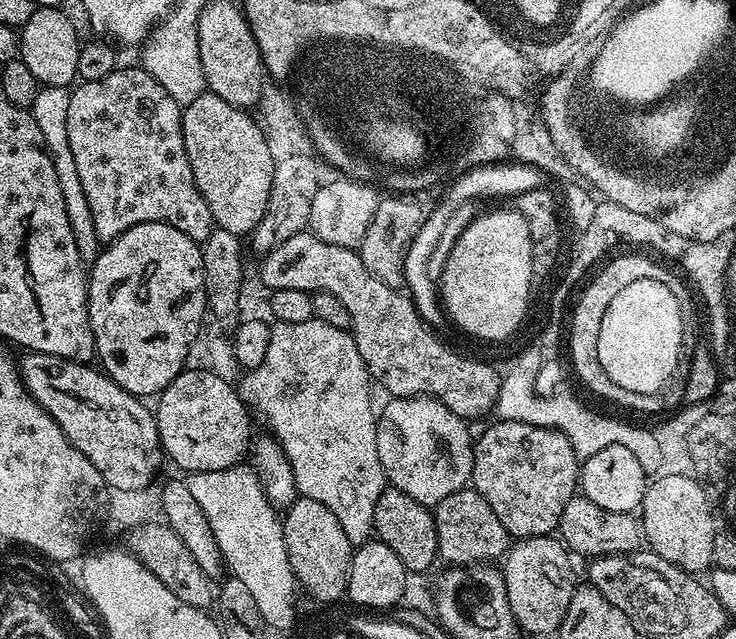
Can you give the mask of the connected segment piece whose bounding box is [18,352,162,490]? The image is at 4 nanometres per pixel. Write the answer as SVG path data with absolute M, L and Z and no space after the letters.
M28 352L19 357L20 379L26 390L58 422L69 442L102 474L109 488L142 490L153 483L162 461L156 418L139 396L131 396L99 367L54 354Z

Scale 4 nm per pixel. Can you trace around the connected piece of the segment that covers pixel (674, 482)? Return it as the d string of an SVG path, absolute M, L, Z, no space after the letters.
M657 475L644 491L644 502L638 509L647 547L666 558L666 562L693 574L707 573L713 567L712 529L718 526L706 510L709 493L703 487L694 478Z

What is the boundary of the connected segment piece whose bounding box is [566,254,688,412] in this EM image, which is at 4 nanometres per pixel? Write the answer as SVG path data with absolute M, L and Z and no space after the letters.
M637 254L630 256L616 256L584 289L580 292L580 297L576 300L576 305L571 305L570 315L566 320L566 356L570 361L570 368L576 371L576 376L593 392L596 396L601 396L604 400L609 400L612 404L617 404L620 408L633 408L636 412L660 412L667 406L668 400L664 397L663 391L651 392L650 394L634 394L634 390L622 390L618 382L610 382L610 374L602 370L602 362L598 362L598 330L602 330L602 317L606 315L606 309L610 302L614 302L615 296L630 282L639 280L654 280L659 278L664 284L670 286L670 294L680 300L681 308L688 306L688 295L684 288L672 276L662 274L661 268L655 264L648 263Z

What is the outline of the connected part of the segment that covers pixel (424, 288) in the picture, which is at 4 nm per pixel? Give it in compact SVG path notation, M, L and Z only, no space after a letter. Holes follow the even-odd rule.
M503 162L496 164L482 165L474 168L474 174L466 171L466 178L459 175L453 179L453 184L449 186L448 193L433 207L428 218L428 223L423 224L414 234L414 242L410 242L410 250L406 254L406 266L404 267L404 288L407 295L412 297L414 306L418 314L423 318L424 323L433 330L440 330L446 324L446 313L440 295L437 281L430 278L428 273L428 263L430 254L434 254L434 246L438 246L438 238L442 238L442 226L446 226L450 214L458 210L458 206L481 202L487 196L509 196L515 198L524 191L532 191L541 187L545 183L546 176L539 168L519 162ZM512 163L512 164L510 164Z

